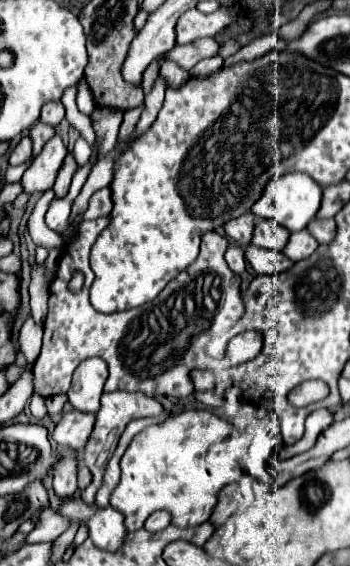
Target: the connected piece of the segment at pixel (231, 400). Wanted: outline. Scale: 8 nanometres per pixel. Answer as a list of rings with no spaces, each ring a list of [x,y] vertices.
[[[231,366],[231,387],[223,394],[227,402],[227,416],[243,416],[247,418],[247,428],[237,430],[227,420],[215,416],[209,410],[187,410],[165,424],[149,426],[135,434],[131,446],[127,448],[123,460],[121,460],[121,480],[117,488],[111,492],[111,506],[119,510],[125,516],[125,528],[127,532],[135,532],[143,528],[143,522],[149,518],[149,514],[157,510],[167,510],[171,514],[171,524],[177,528],[193,528],[203,522],[207,522],[213,514],[213,508],[217,504],[219,490],[227,484],[239,484],[241,502],[237,512],[245,512],[255,502],[254,491],[260,485],[253,485],[254,482],[267,482],[272,476],[266,470],[267,460],[272,456],[274,448],[283,443],[280,432],[269,428],[268,422],[264,419],[258,423],[251,423],[251,416],[255,414],[256,404],[249,400],[241,400],[241,392],[233,388],[233,368]]]

